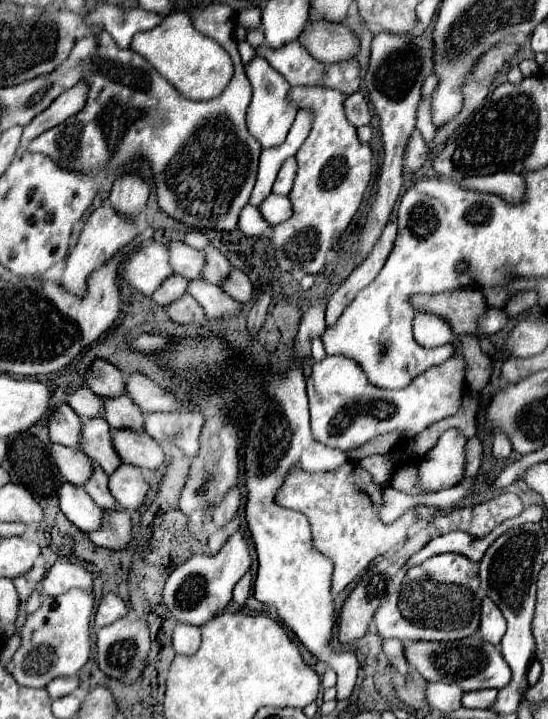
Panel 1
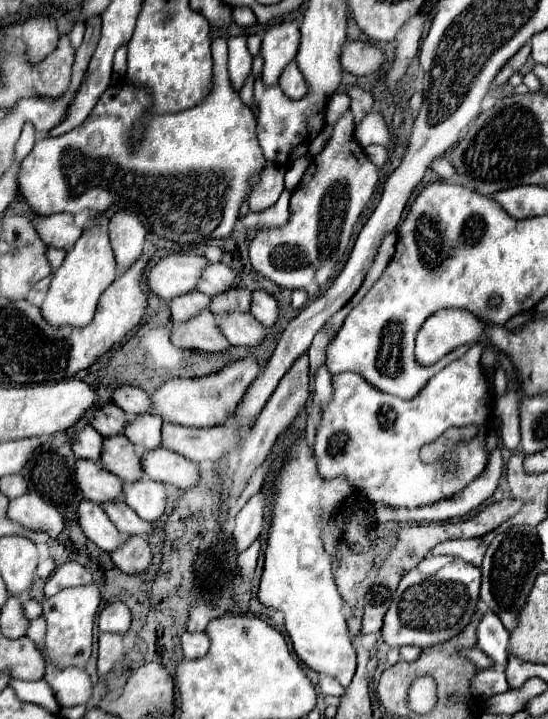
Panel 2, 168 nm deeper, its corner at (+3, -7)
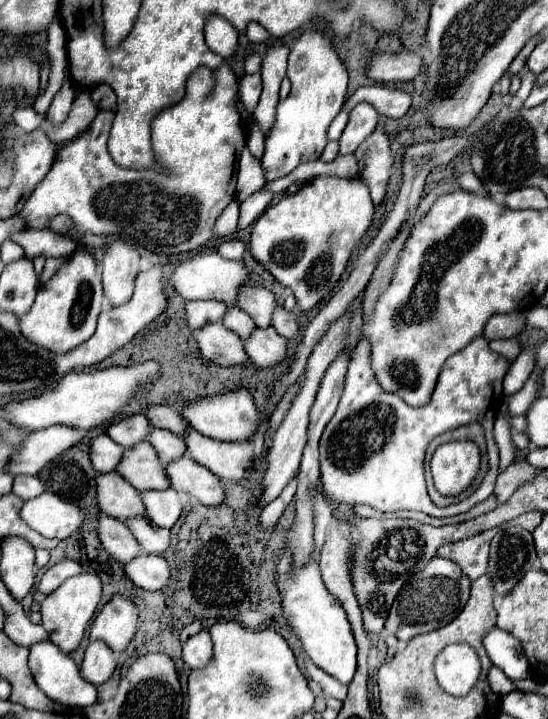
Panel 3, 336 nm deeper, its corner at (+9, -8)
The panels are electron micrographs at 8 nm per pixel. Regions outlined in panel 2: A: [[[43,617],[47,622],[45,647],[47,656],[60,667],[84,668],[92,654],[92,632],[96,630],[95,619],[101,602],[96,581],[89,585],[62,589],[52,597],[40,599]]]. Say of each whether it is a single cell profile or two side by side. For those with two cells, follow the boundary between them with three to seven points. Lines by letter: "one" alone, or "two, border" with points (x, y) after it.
A: one

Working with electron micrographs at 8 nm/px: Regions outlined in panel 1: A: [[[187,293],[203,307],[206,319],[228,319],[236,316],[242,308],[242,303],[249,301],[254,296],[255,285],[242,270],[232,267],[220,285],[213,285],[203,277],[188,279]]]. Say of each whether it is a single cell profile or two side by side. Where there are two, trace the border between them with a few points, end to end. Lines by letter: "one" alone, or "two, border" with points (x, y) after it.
A: two, border (220, 285), (228, 295), (241, 303)

